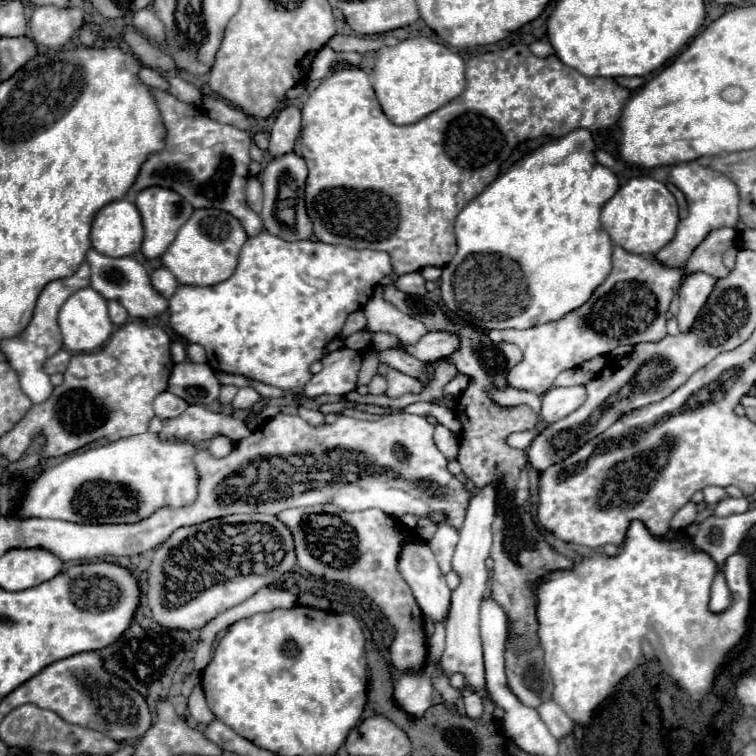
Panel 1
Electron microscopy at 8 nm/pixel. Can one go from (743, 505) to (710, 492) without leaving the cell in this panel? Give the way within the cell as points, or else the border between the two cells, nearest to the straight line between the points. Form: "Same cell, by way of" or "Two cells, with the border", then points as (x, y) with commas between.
Two cells, with the border (712, 507), (714, 505), (717, 505), (717, 502), (720, 502), (723, 498), (726, 498), (726, 495), (728, 493)

